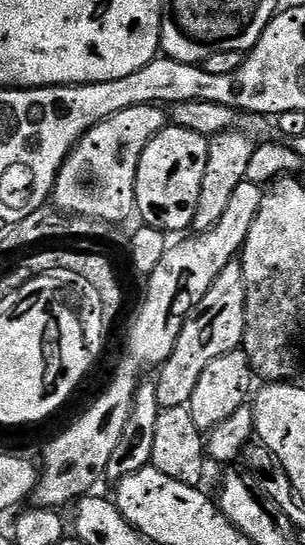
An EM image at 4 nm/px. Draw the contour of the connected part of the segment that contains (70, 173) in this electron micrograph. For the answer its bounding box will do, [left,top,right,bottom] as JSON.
[52,104,168,225]

